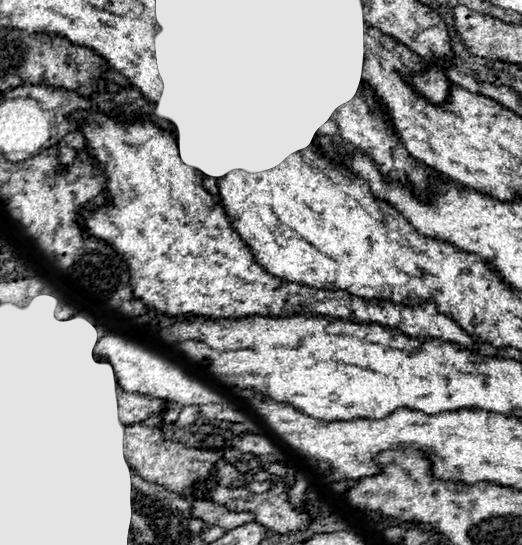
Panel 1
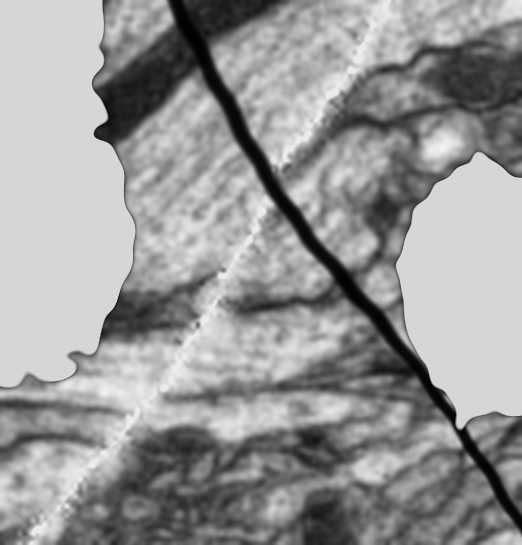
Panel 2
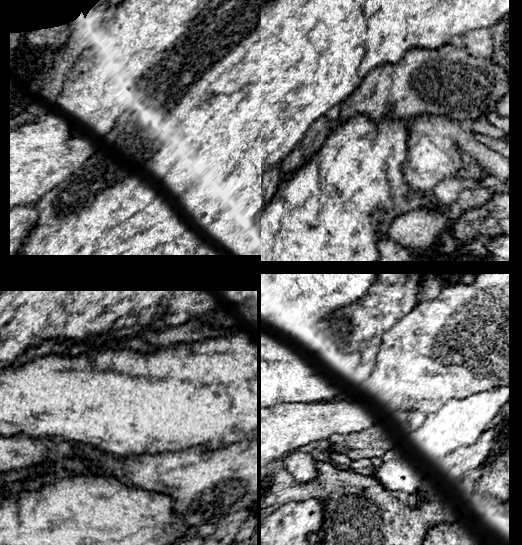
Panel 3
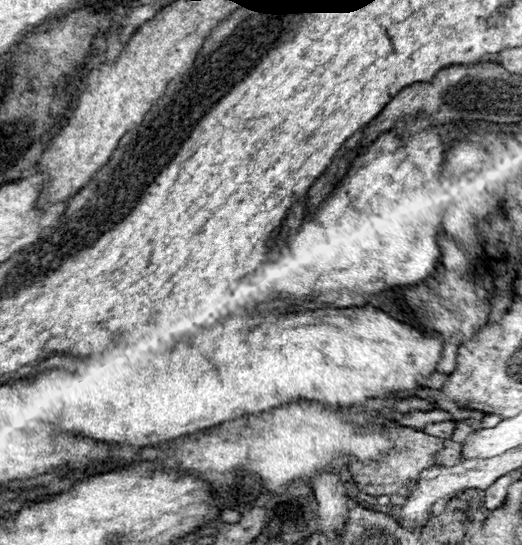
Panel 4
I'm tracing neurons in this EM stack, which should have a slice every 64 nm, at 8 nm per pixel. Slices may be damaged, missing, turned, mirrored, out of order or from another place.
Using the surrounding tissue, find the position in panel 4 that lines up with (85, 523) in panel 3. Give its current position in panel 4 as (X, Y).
(106, 520)

